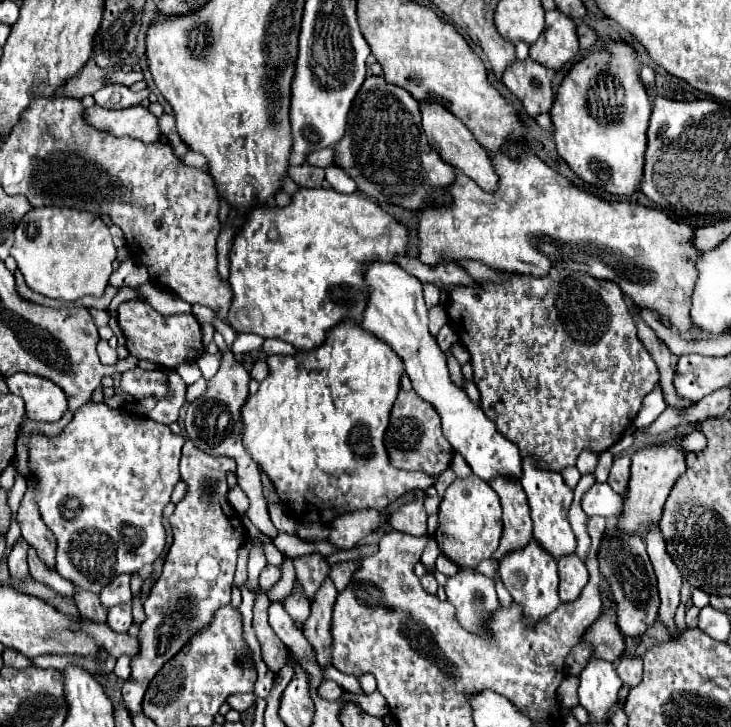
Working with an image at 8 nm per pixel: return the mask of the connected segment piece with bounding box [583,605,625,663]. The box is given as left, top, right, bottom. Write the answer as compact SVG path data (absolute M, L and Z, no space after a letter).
M611 605L607 611L601 611L601 615L593 621L593 625L583 635L583 639L593 645L593 657L597 659L615 663L623 655L625 643L617 627L615 605Z

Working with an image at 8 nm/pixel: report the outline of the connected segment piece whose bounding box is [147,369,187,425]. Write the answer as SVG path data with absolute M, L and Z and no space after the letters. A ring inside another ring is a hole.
M165 369L167 371L167 379L169 379L169 397L161 399L149 413L147 417L151 417L153 421L159 421L163 425L171 425L179 418L180 409L185 403L185 391L187 385L185 381L177 375L175 369Z

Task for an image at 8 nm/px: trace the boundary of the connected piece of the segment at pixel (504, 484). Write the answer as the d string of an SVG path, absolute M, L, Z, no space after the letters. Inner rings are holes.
M497 477L491 481L493 491L501 499L503 507L503 537L499 549L493 553L493 559L499 563L507 553L523 549L533 539L533 521L529 515L527 497L519 481Z

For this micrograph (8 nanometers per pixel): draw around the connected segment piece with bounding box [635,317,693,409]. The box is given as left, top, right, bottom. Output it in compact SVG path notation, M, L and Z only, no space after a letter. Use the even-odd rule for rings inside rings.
M635 317L637 329L639 329L639 339L643 341L643 345L647 347L649 355L653 357L659 375L661 375L661 391L665 395L665 403L671 407L679 407L679 409L687 409L693 407L693 401L681 399L675 391L673 385L673 375L675 375L675 365L677 365L677 357L667 349L667 345L653 333L653 329L649 325L645 325L639 317Z

